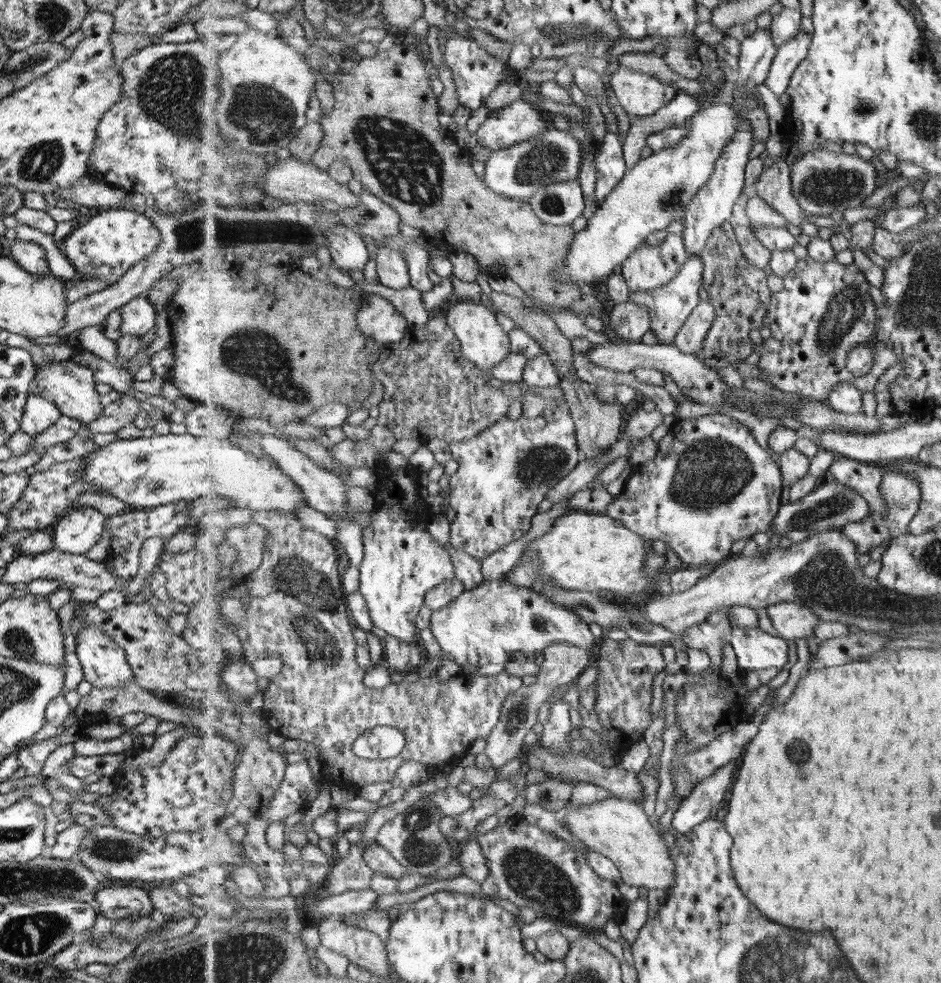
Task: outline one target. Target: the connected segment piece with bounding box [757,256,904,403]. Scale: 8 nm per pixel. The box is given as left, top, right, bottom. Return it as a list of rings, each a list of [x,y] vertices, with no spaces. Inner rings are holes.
[[[808,256],[798,261],[784,283],[779,292],[772,293],[767,316],[771,337],[781,342],[783,349],[779,353],[761,355],[757,363],[762,368],[760,378],[765,383],[781,391],[801,394],[807,400],[829,403],[835,385],[851,383],[862,392],[872,392],[887,368],[902,362],[904,354],[877,349],[871,374],[857,378],[847,369],[848,354],[878,334],[878,308],[869,292],[869,274],[857,264],[817,261]]]

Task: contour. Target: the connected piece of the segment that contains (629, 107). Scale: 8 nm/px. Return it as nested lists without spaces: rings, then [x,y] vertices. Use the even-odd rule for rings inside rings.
[[[623,66],[609,76],[609,84],[630,117],[651,116],[681,94],[673,83]]]

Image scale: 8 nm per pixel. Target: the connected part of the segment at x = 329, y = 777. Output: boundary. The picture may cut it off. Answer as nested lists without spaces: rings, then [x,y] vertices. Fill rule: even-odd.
[[[270,510],[270,511],[257,511],[254,514],[253,522],[259,524],[261,527],[269,531],[269,535],[265,538],[264,543],[264,557],[262,564],[255,572],[249,574],[243,579],[243,583],[240,587],[235,585],[235,582],[229,582],[229,588],[231,593],[226,596],[226,599],[221,602],[223,605],[223,614],[228,619],[228,622],[237,626],[235,630],[236,640],[232,645],[235,654],[241,657],[246,662],[253,662],[253,660],[259,660],[259,658],[279,657],[284,660],[284,667],[282,672],[270,681],[270,684],[266,688],[264,693],[264,708],[262,714],[264,719],[271,726],[272,730],[279,732],[285,738],[294,738],[297,740],[305,740],[312,742],[314,745],[320,747],[320,752],[324,757],[324,769],[322,770],[323,778],[321,780],[326,781],[329,785],[337,785],[341,787],[358,788],[360,786],[369,786],[369,784],[379,784],[379,782],[393,782],[397,769],[402,765],[405,759],[416,760],[432,767],[441,762],[455,762],[459,758],[463,758],[468,753],[471,744],[479,738],[487,740],[488,736],[492,733],[492,730],[497,726],[499,719],[501,718],[503,703],[508,696],[515,694],[517,690],[523,690],[523,680],[517,676],[511,676],[506,672],[501,672],[497,676],[479,676],[479,675],[457,675],[451,679],[443,682],[441,678],[437,678],[436,675],[432,675],[428,678],[419,679],[413,683],[407,681],[401,681],[398,684],[390,684],[386,688],[369,688],[365,686],[363,680],[368,672],[368,667],[361,667],[357,664],[357,642],[355,636],[353,636],[353,628],[351,628],[351,620],[349,620],[350,611],[348,610],[348,604],[346,602],[347,594],[342,587],[341,574],[337,572],[339,570],[337,548],[333,546],[333,542],[326,535],[317,533],[314,530],[307,530],[296,518],[296,515],[290,512]],[[377,726],[392,726],[398,728],[398,730],[405,736],[406,742],[402,750],[394,757],[384,759],[363,759],[355,755],[353,752],[353,742],[365,732],[365,730],[371,730],[371,728],[377,728]]]

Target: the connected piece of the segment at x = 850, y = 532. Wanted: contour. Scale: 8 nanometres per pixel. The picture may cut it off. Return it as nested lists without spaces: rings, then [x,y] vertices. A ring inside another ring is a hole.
[[[903,471],[889,473],[885,475],[883,482],[880,484],[880,490],[885,497],[886,510],[870,510],[870,513],[859,522],[847,524],[844,527],[845,536],[851,539],[853,544],[857,545],[859,554],[870,554],[881,542],[893,542],[895,538],[909,533],[910,522],[916,517],[920,509],[922,499],[921,483],[917,479],[913,479],[911,475]]]

